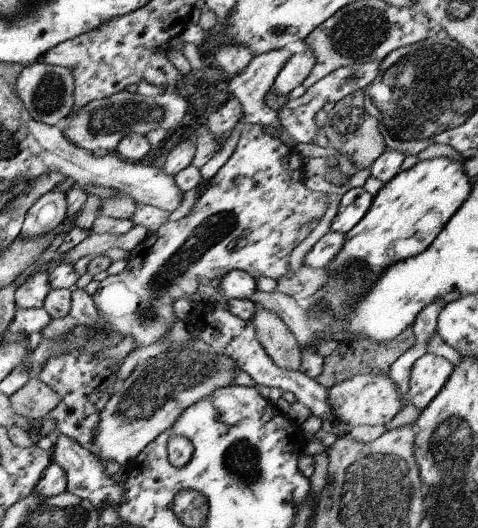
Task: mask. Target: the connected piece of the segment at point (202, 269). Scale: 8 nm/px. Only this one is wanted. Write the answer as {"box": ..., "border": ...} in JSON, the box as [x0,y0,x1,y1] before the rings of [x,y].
{"box":[91,122,329,348],"border":[[[246,122],[229,158],[222,164],[213,177],[206,180],[204,192],[202,192],[200,198],[195,200],[189,214],[177,221],[163,222],[155,231],[150,232],[144,242],[137,244],[135,246],[136,248],[134,247],[129,252],[128,260],[126,260],[126,268],[121,273],[108,275],[98,283],[95,293],[91,296],[96,310],[111,326],[111,329],[115,333],[118,333],[122,339],[132,337],[133,348],[138,346],[138,344],[148,346],[148,344],[156,342],[160,336],[169,332],[170,328],[168,328],[168,323],[173,319],[172,316],[174,315],[172,303],[175,300],[184,300],[184,298],[186,298],[186,300],[192,300],[192,295],[201,288],[198,282],[200,278],[211,280],[214,277],[221,277],[229,270],[238,269],[247,272],[254,280],[258,277],[270,277],[272,280],[279,279],[280,276],[287,271],[288,258],[290,258],[292,249],[297,244],[300,244],[300,242],[310,234],[311,230],[314,230],[321,216],[326,212],[329,196],[321,191],[312,192],[304,187],[302,156],[293,147],[288,147],[280,143],[278,139],[272,138],[264,133],[261,127],[260,125],[252,125],[250,122]]]}

